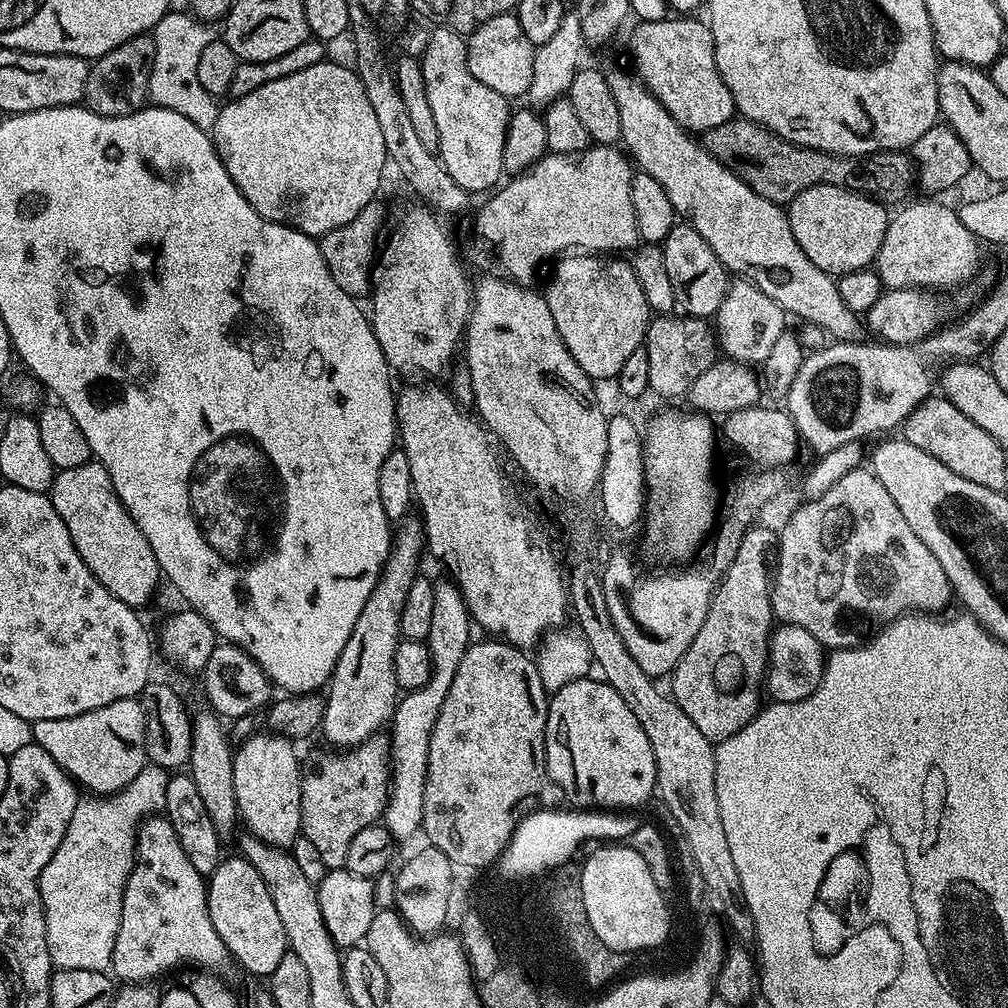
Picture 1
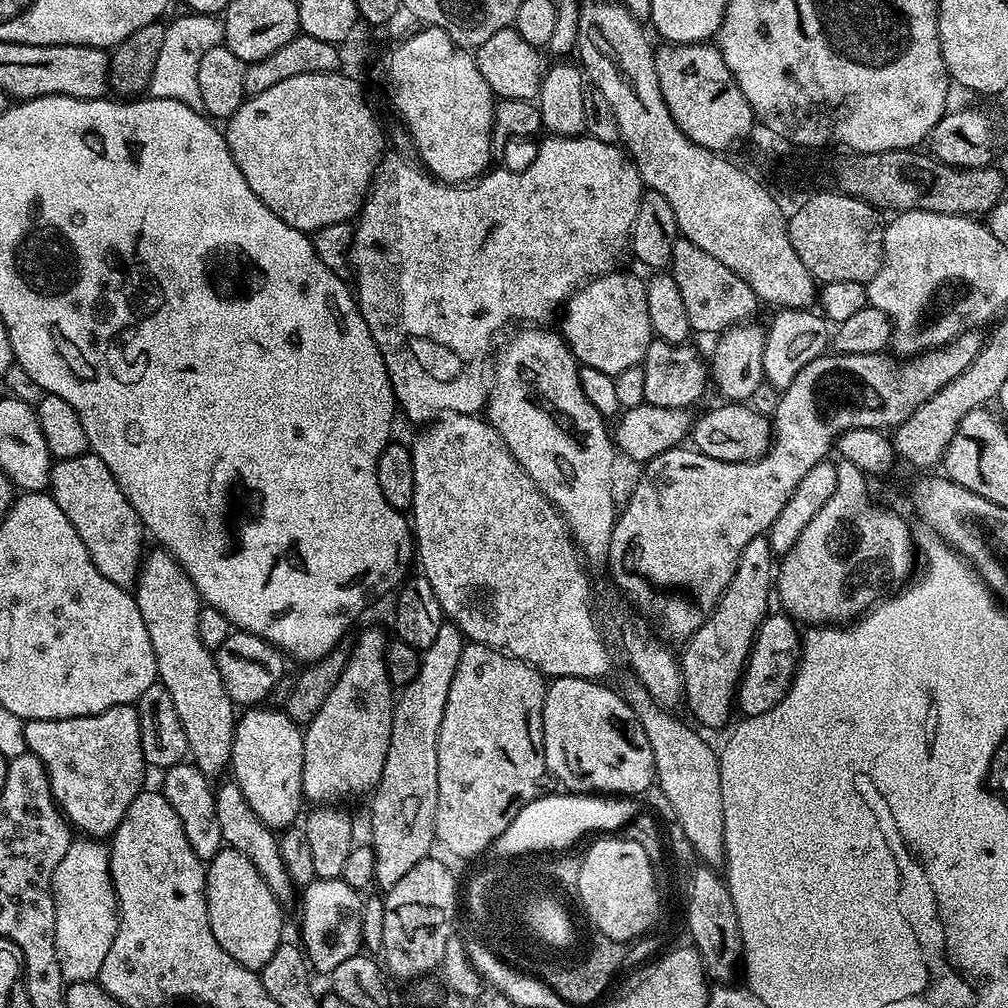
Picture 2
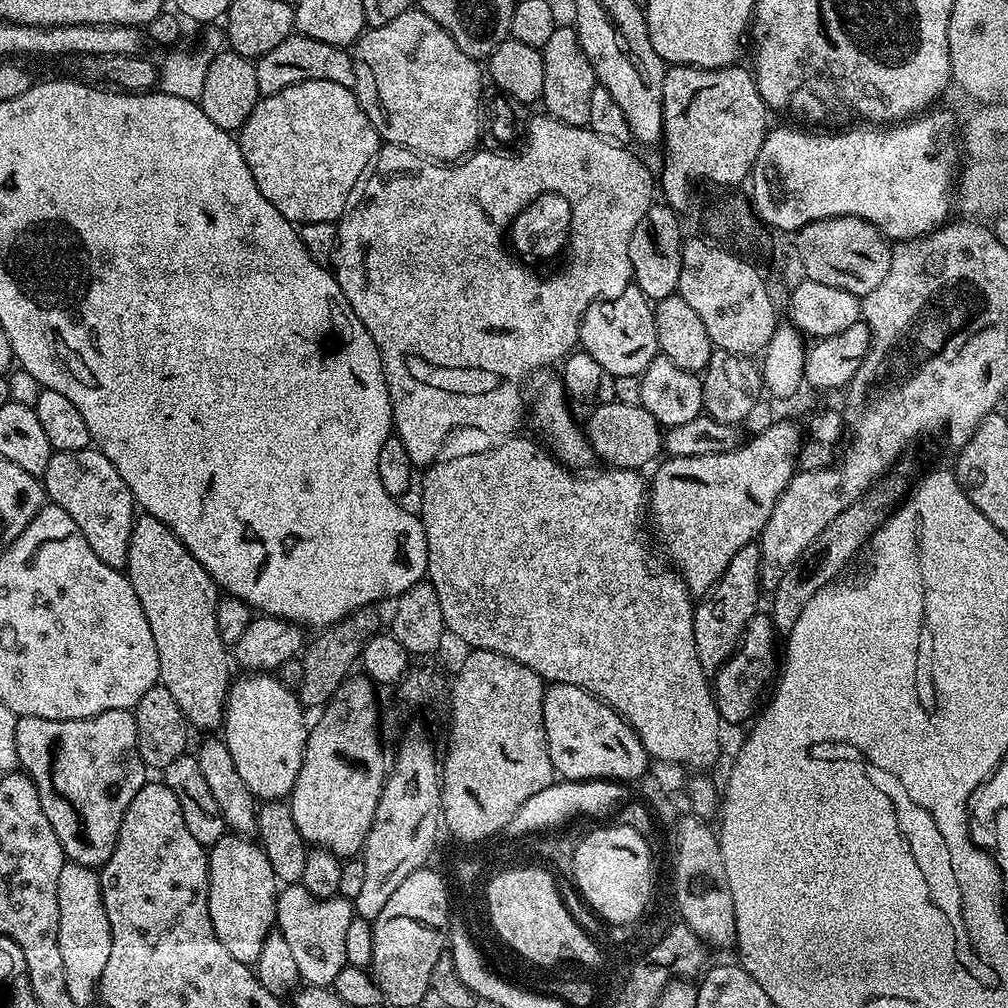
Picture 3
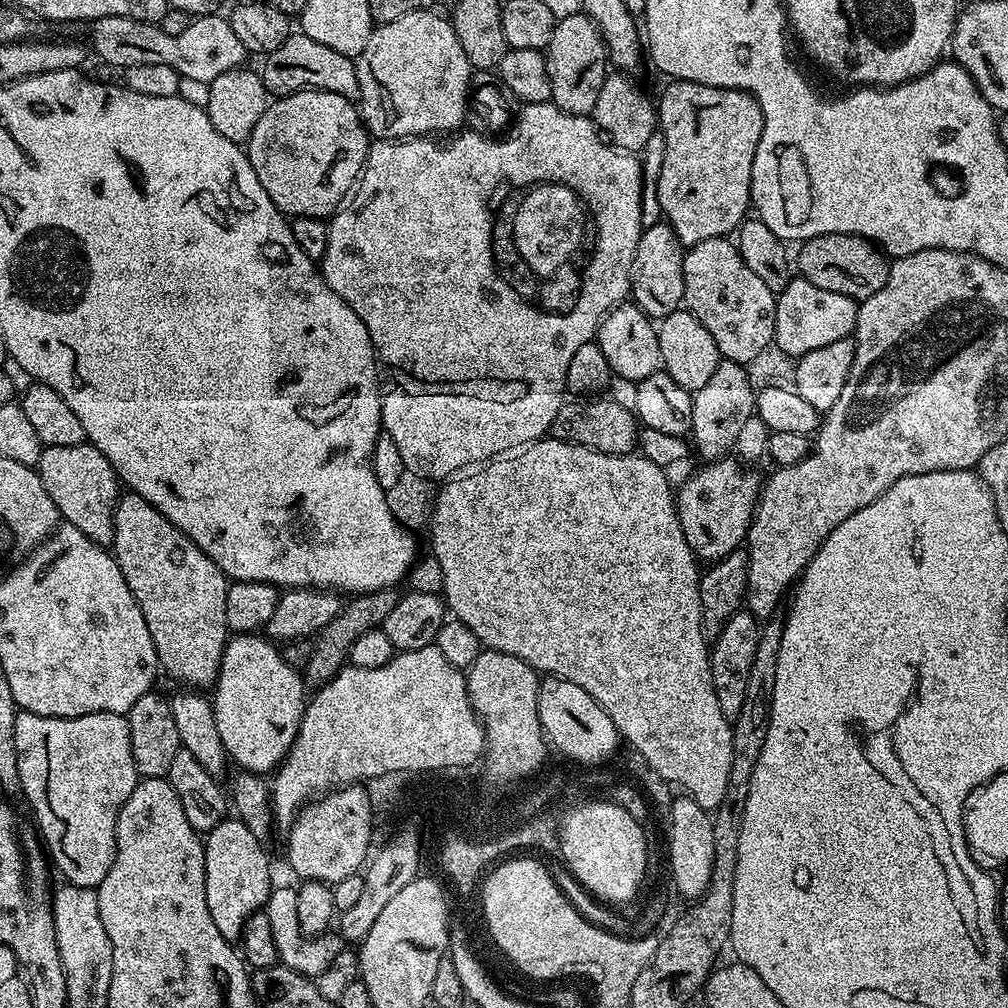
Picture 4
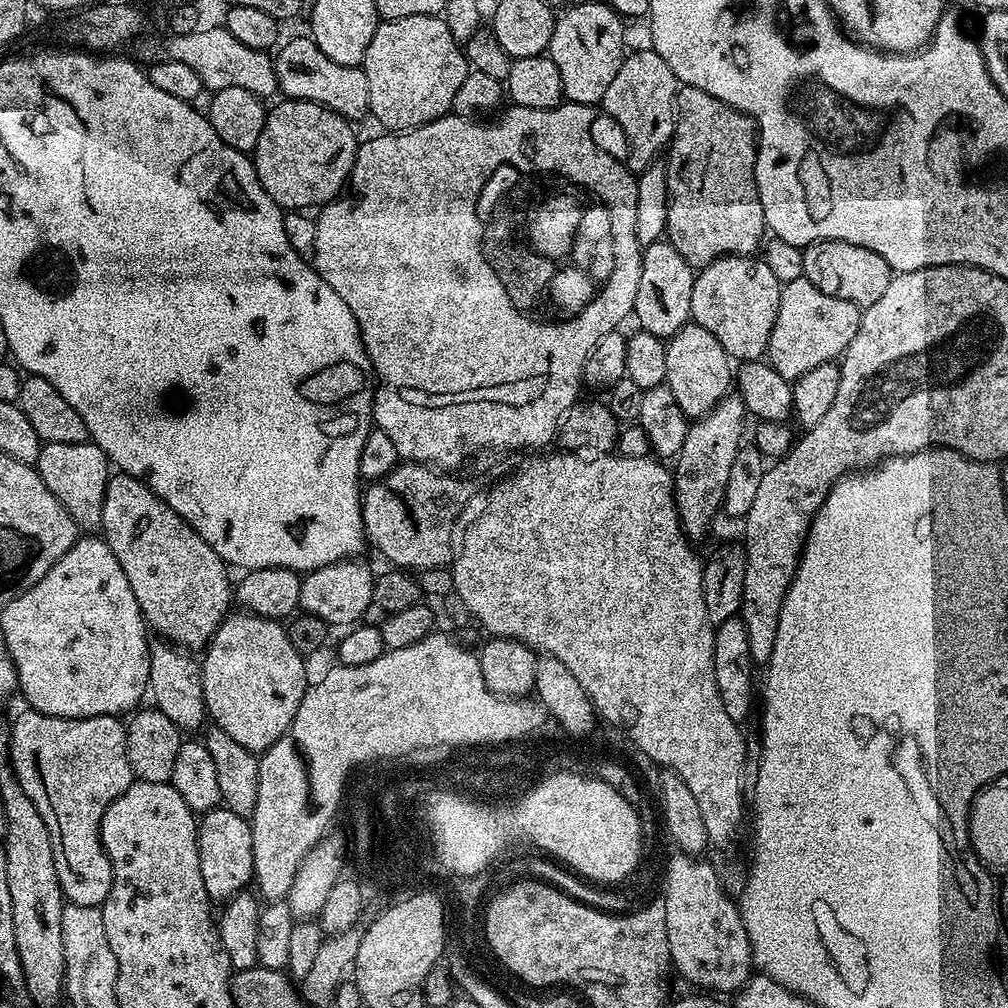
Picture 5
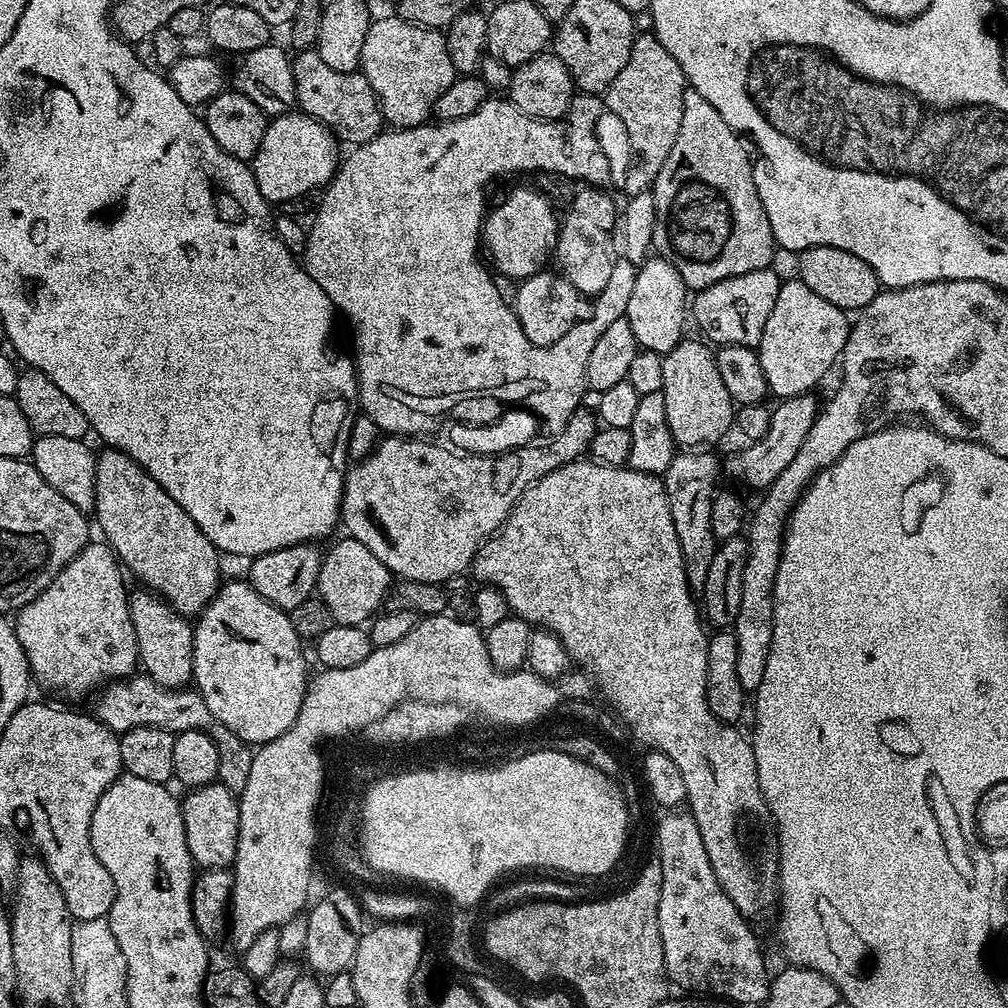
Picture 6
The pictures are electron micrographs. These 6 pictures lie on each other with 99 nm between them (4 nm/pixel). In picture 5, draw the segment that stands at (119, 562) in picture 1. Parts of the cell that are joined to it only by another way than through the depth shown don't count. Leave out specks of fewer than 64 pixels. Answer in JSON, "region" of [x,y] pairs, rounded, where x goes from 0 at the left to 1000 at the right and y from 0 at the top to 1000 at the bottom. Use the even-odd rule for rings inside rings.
{"region":[[[50,438],[41,443],[34,461],[36,469],[46,478],[46,486],[65,502],[76,525],[95,526],[101,518],[101,498],[109,471],[107,451],[96,440],[84,438]]]}

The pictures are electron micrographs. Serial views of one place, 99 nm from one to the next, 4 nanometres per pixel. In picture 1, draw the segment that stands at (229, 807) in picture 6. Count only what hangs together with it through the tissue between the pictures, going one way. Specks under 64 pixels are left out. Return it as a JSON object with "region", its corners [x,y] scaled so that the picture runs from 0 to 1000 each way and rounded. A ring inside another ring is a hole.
{"region":[[[231,847],[227,853],[219,852],[216,863],[205,870],[204,880],[208,915],[212,915],[212,923],[216,923],[216,931],[220,931],[227,949],[248,967],[268,970],[288,941],[284,922],[276,912],[276,903],[268,892],[268,883],[264,883],[264,875],[260,875],[260,867],[241,849]]]}

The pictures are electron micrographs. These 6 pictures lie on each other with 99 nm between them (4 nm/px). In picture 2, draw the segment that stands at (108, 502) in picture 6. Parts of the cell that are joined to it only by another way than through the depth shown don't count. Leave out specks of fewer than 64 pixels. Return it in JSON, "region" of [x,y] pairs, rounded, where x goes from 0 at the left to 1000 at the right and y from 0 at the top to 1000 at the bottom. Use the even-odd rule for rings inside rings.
{"region":[[[162,546],[154,547],[148,547],[144,551],[139,561],[139,569],[135,572],[133,590],[137,609],[141,609],[141,617],[145,617],[145,625],[149,629],[149,641],[153,641],[155,670],[158,678],[163,680],[169,692],[173,692],[173,704],[177,704],[177,712],[181,712],[181,724],[185,724],[187,750],[189,757],[194,758],[202,770],[218,772],[223,769],[224,763],[230,757],[236,706],[230,693],[224,688],[224,681],[220,681],[220,671],[216,669],[211,644],[204,642],[196,629],[196,613],[200,596],[192,577],[188,577],[185,565],[181,565],[181,562],[170,550]]]}

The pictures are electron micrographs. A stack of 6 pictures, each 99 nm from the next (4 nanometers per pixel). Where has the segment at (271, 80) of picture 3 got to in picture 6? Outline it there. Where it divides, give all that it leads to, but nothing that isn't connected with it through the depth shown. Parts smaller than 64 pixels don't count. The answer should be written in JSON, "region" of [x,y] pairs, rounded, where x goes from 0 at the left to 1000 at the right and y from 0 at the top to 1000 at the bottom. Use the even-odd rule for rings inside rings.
{"region":[[[298,50],[293,55],[289,57],[289,61],[297,110],[318,119],[329,129],[330,135],[340,142],[342,139],[345,145],[362,143],[364,139],[377,134],[383,120],[377,112],[375,97],[360,70],[331,69],[328,65],[323,65],[323,62],[319,62],[319,58],[312,50]]]}

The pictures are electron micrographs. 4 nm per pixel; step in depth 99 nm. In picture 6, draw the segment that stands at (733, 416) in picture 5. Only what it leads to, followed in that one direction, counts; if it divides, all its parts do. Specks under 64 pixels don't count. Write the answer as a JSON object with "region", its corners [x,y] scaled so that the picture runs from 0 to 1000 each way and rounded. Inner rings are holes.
{"region":[[[679,446],[665,458],[665,462],[657,473],[661,482],[661,490],[665,498],[665,510],[669,514],[669,526],[673,530],[673,538],[677,542],[679,561],[681,562],[681,577],[688,588],[697,588],[700,581],[700,569],[704,566],[704,558],[708,554],[712,537],[705,528],[705,500],[712,488],[710,475],[716,468],[716,456],[706,446]]]}

